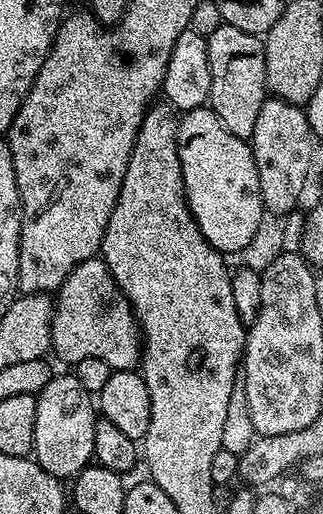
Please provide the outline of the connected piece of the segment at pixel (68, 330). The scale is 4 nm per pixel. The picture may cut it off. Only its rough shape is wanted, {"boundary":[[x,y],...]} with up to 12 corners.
{"boundary":[[100,256],[56,290],[51,353],[140,362],[143,338]]}

